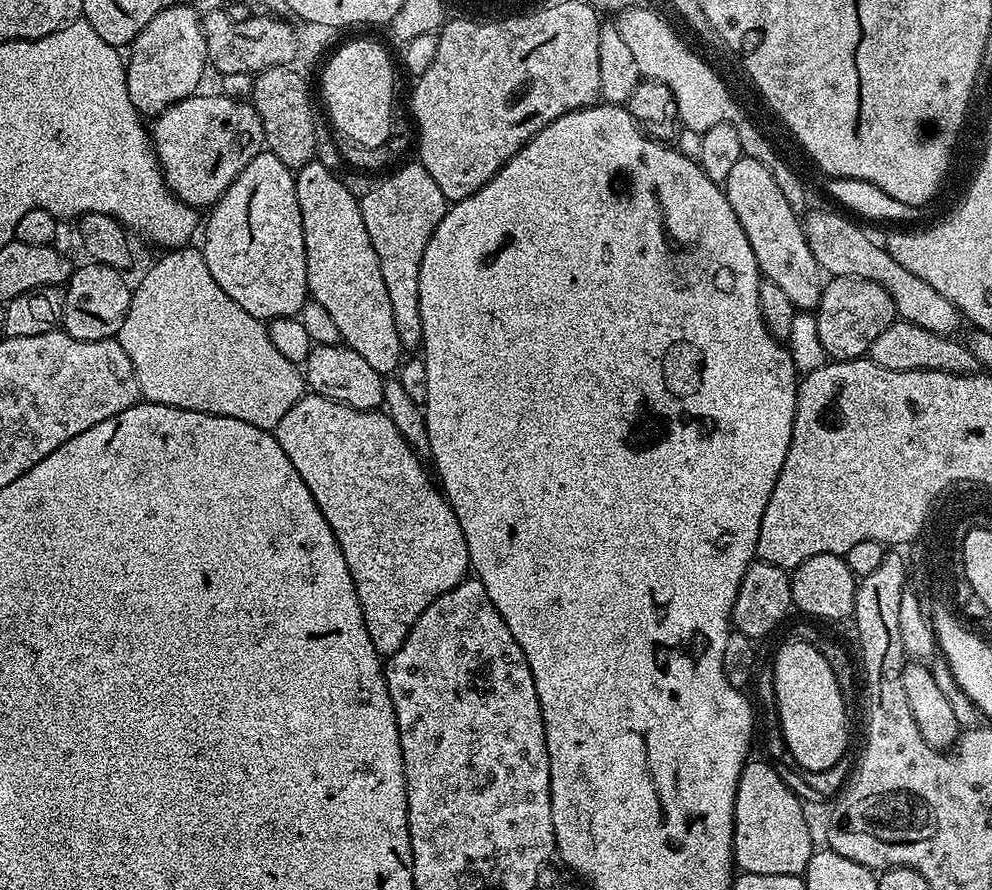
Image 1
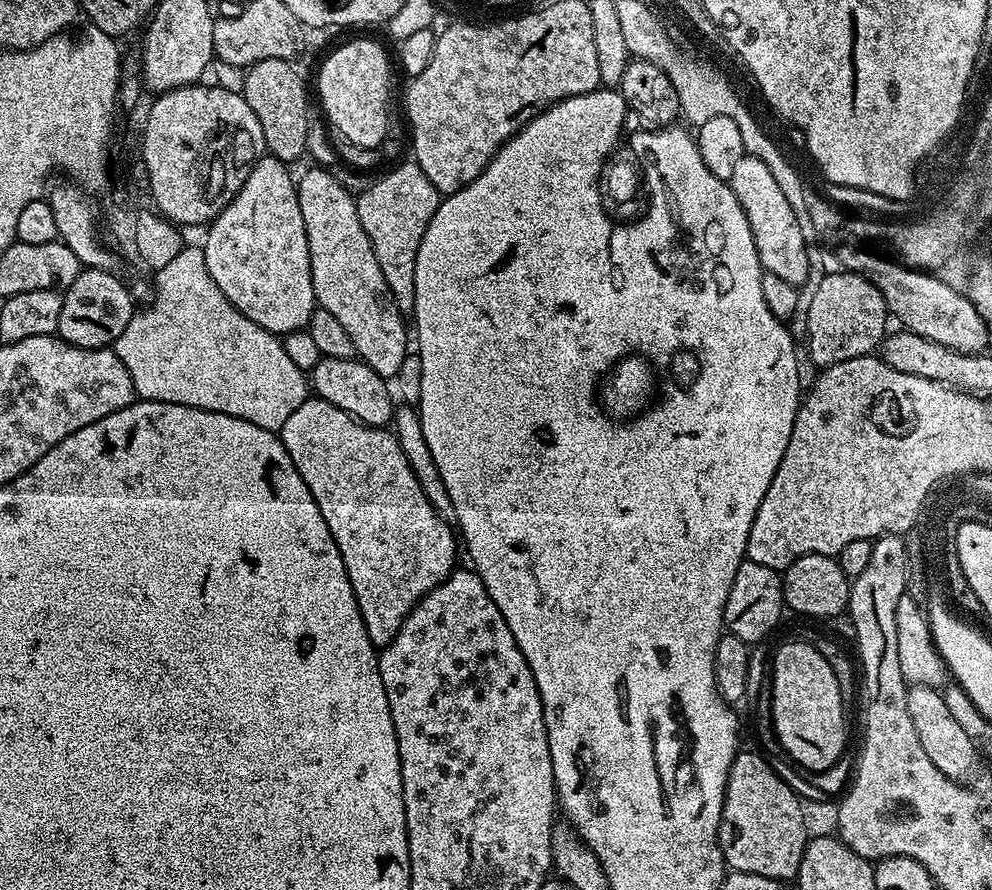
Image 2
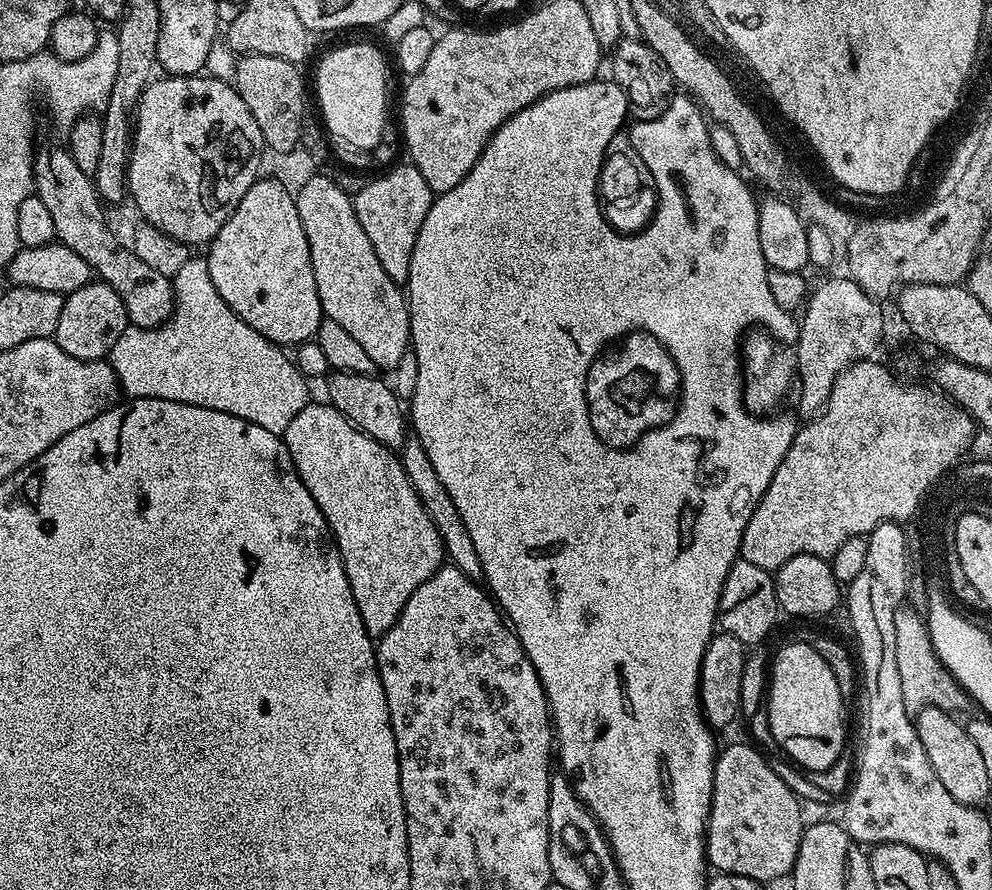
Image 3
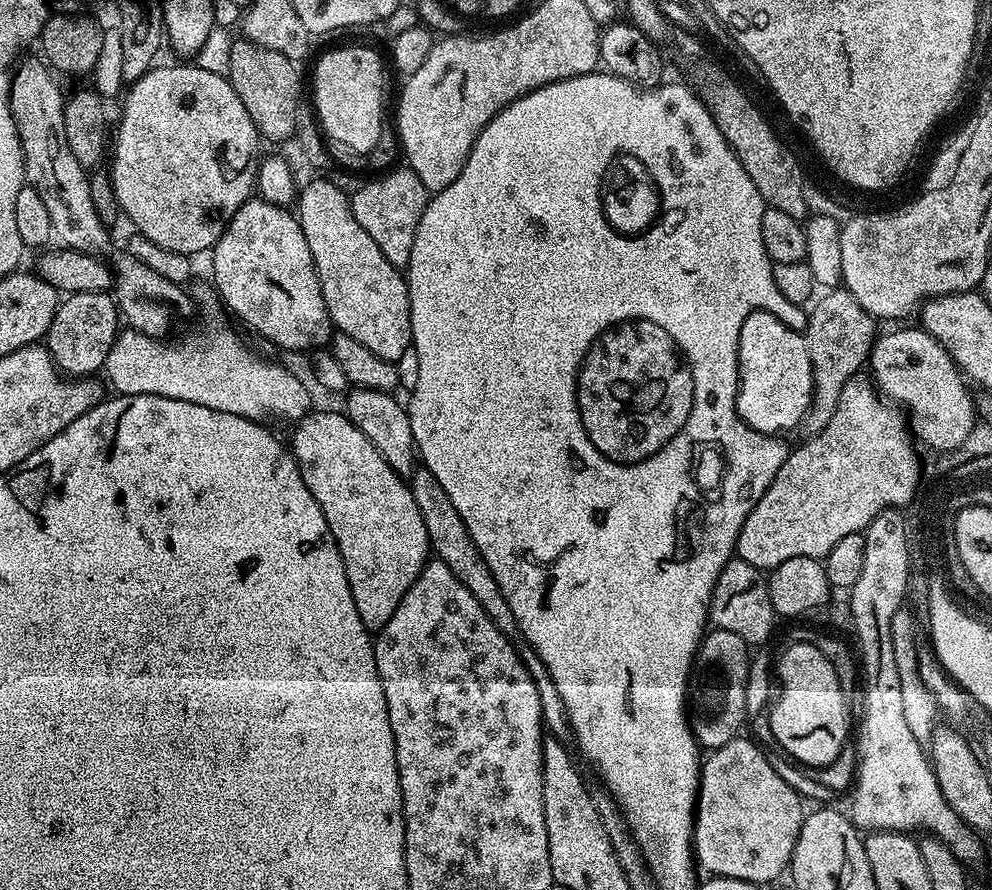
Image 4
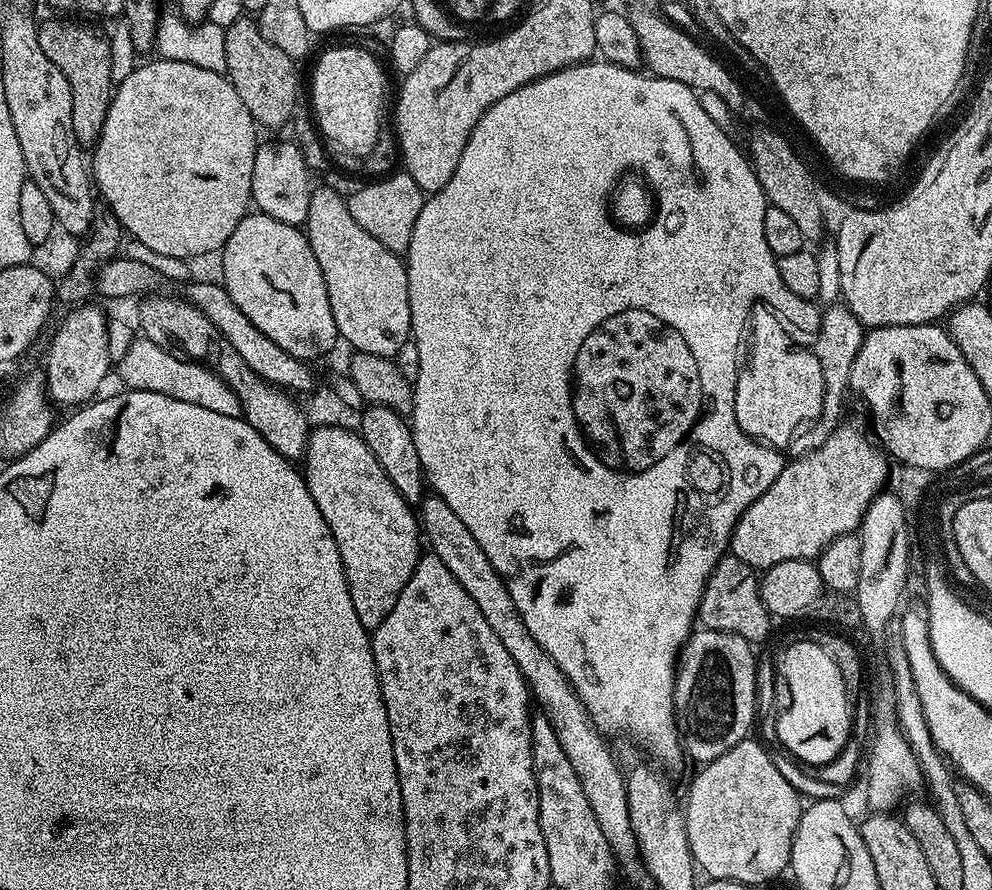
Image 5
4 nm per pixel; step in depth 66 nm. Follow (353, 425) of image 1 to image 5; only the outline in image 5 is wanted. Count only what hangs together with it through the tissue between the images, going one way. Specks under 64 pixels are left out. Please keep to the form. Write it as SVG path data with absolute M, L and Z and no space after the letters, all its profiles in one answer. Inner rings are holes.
M330 424L313 427L308 434L308 448L302 457L302 475L310 490L310 498L314 498L318 510L322 510L322 518L326 518L326 526L330 526L330 534L334 534L358 622L362 622L364 628L374 629L386 614L390 614L390 610L394 610L398 594L402 594L406 582L410 582L410 574L414 574L414 566L420 561L422 529L417 513L413 505L407 504L402 494L394 490L394 482L386 478L382 466L378 466L378 458L370 454L370 446L366 446L356 430Z

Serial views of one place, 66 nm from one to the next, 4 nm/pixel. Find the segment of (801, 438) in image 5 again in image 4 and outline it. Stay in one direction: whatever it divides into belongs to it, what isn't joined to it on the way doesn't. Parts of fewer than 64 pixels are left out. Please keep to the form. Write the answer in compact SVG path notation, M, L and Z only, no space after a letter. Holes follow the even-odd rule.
M846 290L836 291L825 291L825 296L811 305L802 332L805 348L809 351L810 365L813 366L812 401L798 425L798 432L804 438L816 436L824 429L826 422L830 422L830 414L834 414L834 406L838 406L838 394L842 394L842 386L846 386L846 382L863 369L860 368L863 364L865 367L869 363L872 346L878 335L878 324L874 317L862 310L862 306L858 306L856 299Z

